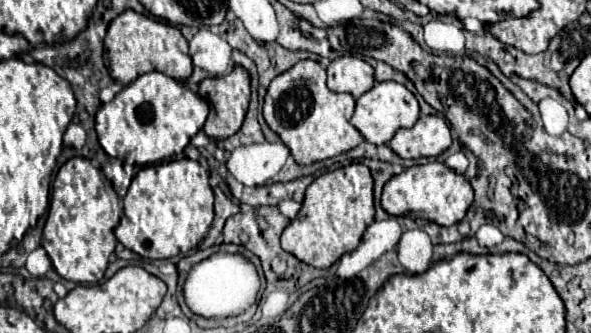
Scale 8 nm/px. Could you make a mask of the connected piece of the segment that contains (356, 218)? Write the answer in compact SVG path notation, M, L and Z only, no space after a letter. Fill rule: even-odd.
M365 164L337 168L311 182L305 192L303 210L281 234L281 248L313 268L329 268L343 254L359 246L365 228L373 224L373 216L373 178L369 168Z

